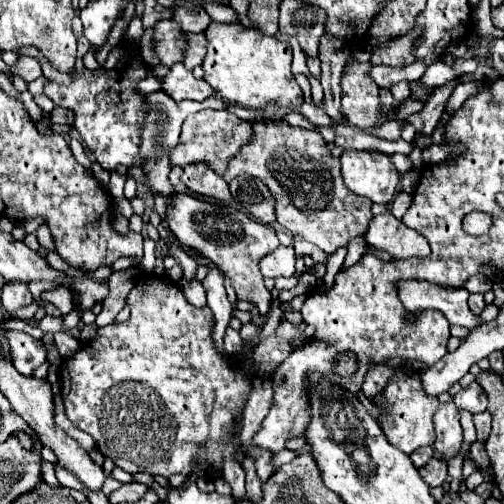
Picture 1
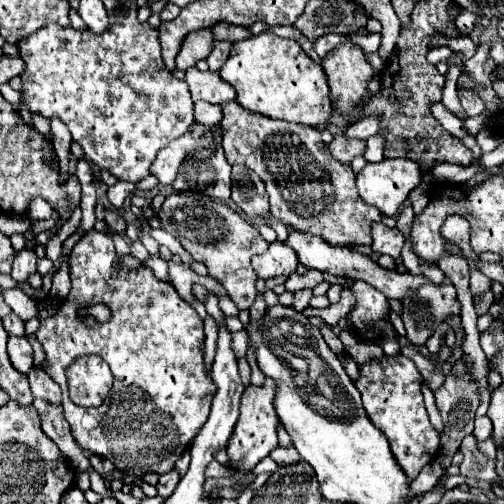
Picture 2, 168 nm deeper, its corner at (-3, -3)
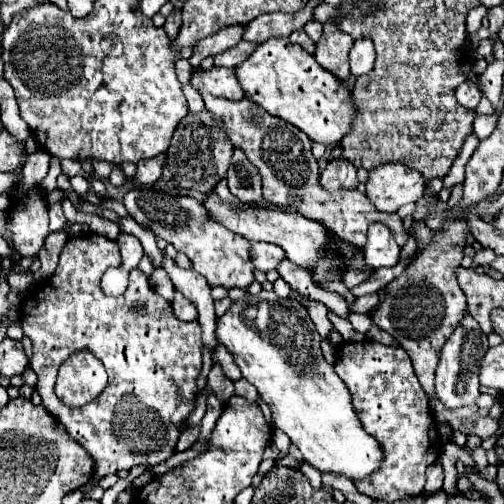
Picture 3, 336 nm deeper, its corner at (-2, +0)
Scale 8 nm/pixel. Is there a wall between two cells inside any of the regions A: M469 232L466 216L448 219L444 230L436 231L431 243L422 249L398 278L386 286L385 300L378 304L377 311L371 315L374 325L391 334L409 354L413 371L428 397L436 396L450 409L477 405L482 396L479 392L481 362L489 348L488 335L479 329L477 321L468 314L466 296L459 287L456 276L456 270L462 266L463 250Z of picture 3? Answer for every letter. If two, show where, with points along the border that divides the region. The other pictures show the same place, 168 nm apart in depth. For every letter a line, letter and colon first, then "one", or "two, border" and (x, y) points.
A: two, border (467, 312), (452, 330), (440, 349), (433, 376), (435, 395)

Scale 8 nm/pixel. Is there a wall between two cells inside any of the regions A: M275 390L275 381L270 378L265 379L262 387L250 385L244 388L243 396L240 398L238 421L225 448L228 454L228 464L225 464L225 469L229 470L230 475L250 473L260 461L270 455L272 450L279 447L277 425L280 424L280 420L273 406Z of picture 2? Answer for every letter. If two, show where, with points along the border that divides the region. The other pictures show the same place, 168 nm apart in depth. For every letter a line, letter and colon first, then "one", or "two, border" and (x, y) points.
A: one

